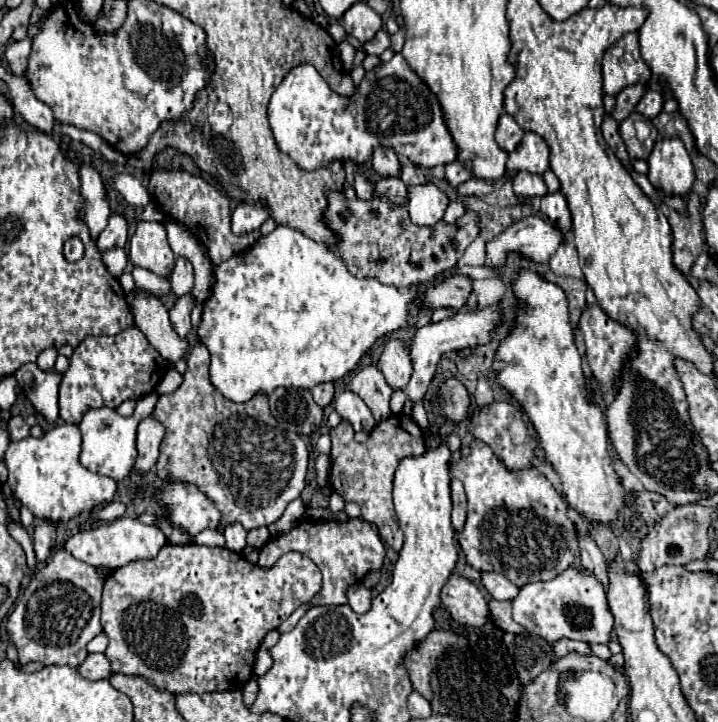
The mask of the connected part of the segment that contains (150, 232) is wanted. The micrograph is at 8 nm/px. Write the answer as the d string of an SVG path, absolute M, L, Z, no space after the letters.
M140 221L130 237L128 257L134 265L152 271L158 277L170 277L176 257L168 245L166 229L162 223Z

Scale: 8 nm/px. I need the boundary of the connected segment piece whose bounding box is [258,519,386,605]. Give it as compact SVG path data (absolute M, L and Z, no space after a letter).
M350 519L344 525L334 521L300 521L290 533L270 539L260 547L260 567L272 567L284 553L298 551L310 557L324 575L322 591L310 601L310 605L342 605L346 603L346 589L356 581L362 581L366 573L380 571L384 565L384 545L378 533L364 519Z

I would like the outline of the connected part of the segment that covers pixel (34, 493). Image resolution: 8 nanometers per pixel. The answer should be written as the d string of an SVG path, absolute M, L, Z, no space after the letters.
M61 423L48 430L42 438L26 437L22 441L10 441L6 451L6 467L10 471L10 487L14 499L26 505L36 519L52 519L54 523L68 523L72 517L92 513L96 507L106 505L116 495L116 481L96 475L80 465L80 431L76 425Z

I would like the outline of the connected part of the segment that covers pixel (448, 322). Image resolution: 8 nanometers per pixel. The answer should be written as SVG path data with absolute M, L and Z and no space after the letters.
M488 305L482 311L476 313L456 313L450 319L444 319L440 323L428 323L424 327L418 327L410 339L408 345L408 353L412 357L412 375L409 383L405 387L407 400L404 404L402 413L404 415L411 415L412 407L417 401L422 401L424 393L428 391L428 385L436 373L438 361L444 353L448 351L462 351L466 347L474 347L480 343L488 343L490 341L490 331L494 331L500 325L498 321L498 305Z

